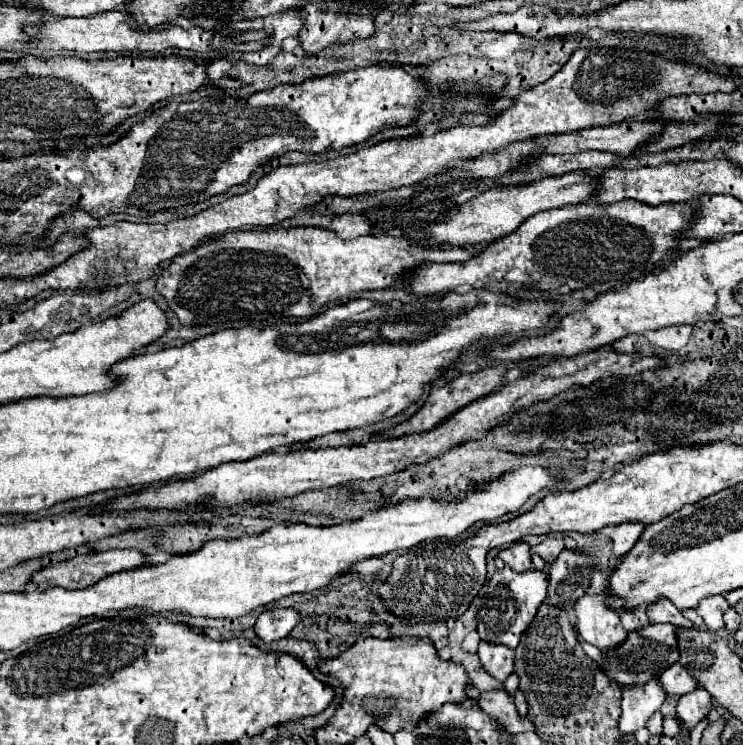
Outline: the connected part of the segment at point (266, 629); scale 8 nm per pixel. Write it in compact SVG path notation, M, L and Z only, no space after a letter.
M273 608L259 614L255 622L255 632L261 640L273 642L289 636L289 632L299 624L299 612L293 608Z

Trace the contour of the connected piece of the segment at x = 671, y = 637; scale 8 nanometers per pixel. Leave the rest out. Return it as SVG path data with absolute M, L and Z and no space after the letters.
M647 624L641 630L633 630L627 640L615 650L603 652L603 670L611 680L615 680L619 686L635 686L645 684L651 678L659 676L667 666L677 662L679 650L677 650L677 638L675 638L675 626L671 624Z

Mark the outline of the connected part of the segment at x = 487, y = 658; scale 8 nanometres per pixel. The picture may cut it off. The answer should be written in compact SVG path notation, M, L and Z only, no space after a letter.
M481 642L477 650L483 668L495 676L499 682L505 682L505 678L513 672L513 658L515 652L507 646L491 644L491 642Z

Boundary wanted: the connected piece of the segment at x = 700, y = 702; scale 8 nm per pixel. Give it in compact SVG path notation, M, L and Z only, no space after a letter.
M701 686L691 694L683 694L677 704L677 714L687 728L693 728L711 710L711 696Z

